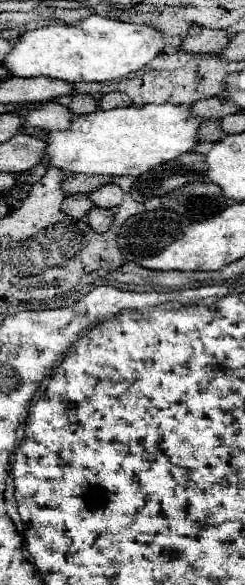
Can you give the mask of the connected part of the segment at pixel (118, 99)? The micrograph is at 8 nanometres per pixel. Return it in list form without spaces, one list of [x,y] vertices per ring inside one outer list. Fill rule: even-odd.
[[[109,92],[109,94],[101,96],[101,100],[99,100],[99,108],[103,108],[103,110],[121,108],[121,106],[129,106],[129,104],[131,104],[131,100],[121,92]]]

